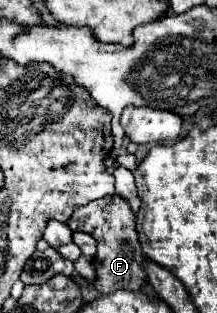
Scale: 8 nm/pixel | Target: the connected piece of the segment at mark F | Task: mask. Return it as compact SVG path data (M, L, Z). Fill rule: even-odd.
M116 194L104 196L100 200L92 200L86 206L74 208L70 220L66 222L72 232L86 232L94 236L98 242L98 252L94 256L94 268L96 268L96 280L94 288L100 294L110 294L114 290L140 290L148 284L148 276L142 268L144 254L138 240L136 230L136 214L134 210Z

